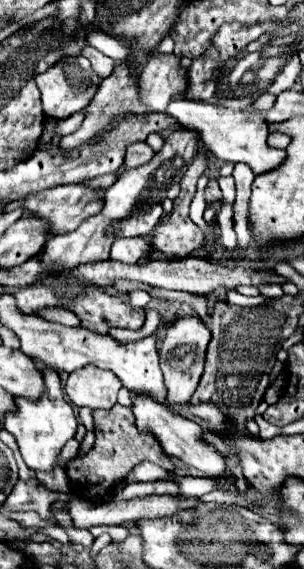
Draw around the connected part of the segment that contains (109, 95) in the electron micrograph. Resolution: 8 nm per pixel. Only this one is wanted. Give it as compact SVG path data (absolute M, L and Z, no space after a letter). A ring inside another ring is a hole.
M129 60L117 62L115 72L107 80L101 80L101 86L99 86L95 98L91 100L91 104L83 112L85 112L85 120L83 120L81 128L77 132L61 138L61 148L63 150L77 148L77 146L81 146L85 142L95 142L95 136L105 132L105 128L111 124L111 116L115 116L115 114L121 114L121 112L143 112L143 106L139 104L139 78L137 78L137 74L133 74L129 70Z

